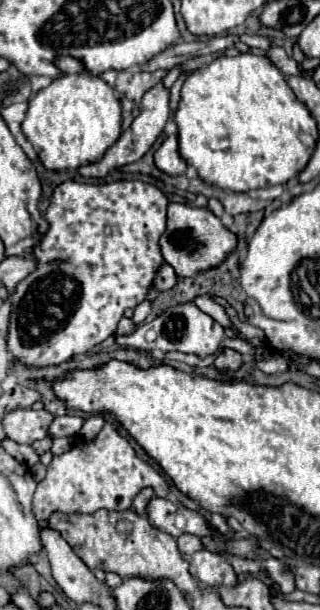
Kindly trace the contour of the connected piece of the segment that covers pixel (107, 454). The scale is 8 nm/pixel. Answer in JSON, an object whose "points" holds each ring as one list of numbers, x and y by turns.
{"points":[[105,422,101,432,93,440,83,440,69,452,53,456,51,464,47,466,45,478,37,484,33,496,33,512,39,524,43,524,53,512,91,514,103,508,129,510,135,494,139,494,147,486,151,486,155,490,155,496,159,498,167,498,169,494,165,476,159,474,143,458,139,458,129,440,123,438,111,422]]}

